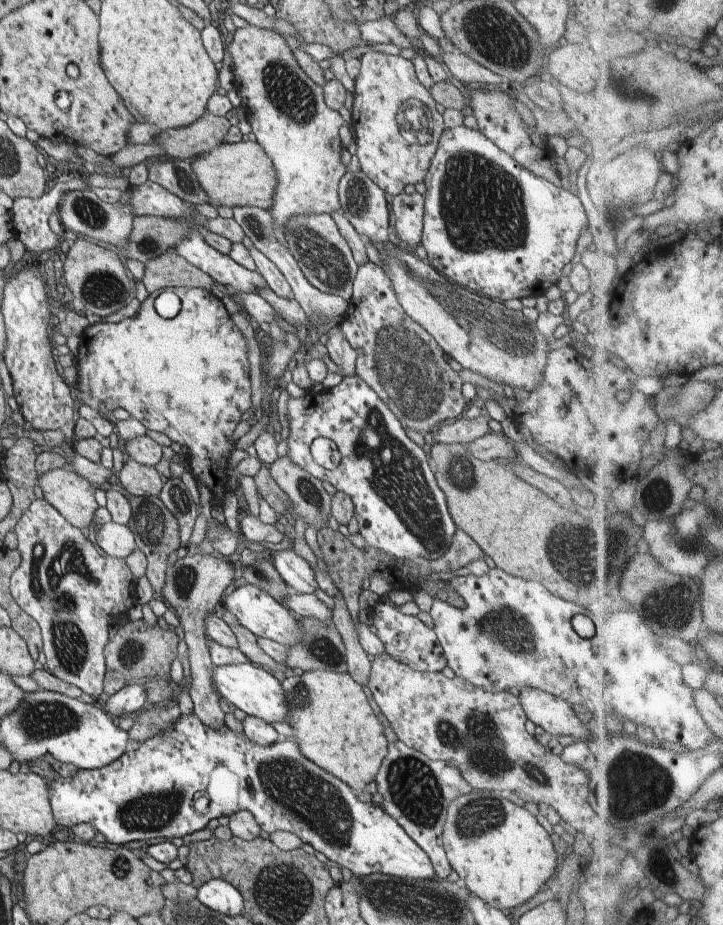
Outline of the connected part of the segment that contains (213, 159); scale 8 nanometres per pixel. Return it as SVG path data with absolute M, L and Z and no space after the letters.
M257 142L221 143L217 148L192 159L191 168L213 207L268 209L273 204L276 174L270 158Z

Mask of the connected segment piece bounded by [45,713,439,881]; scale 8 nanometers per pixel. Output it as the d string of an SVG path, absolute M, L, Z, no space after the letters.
M194 713L182 715L178 723L162 735L147 739L138 750L128 750L105 768L79 769L72 778L46 778L45 782L56 825L62 828L90 824L98 836L104 835L108 843L118 846L141 840L183 838L203 830L214 818L230 817L246 810L264 831L294 833L302 843L309 843L324 854L331 865L354 875L381 873L416 881L439 879L426 852L380 806L359 802L344 782L307 760L292 738L281 737L275 744L262 747L227 726L220 729L206 727Z

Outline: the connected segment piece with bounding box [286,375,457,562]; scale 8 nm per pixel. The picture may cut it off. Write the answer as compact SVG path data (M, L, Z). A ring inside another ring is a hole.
M357 375L352 377L344 377L343 382L340 382L337 386L330 388L328 390L323 390L322 392L312 392L312 390L307 390L306 395L302 398L288 398L288 439L287 448L288 455L287 458L296 464L302 471L308 472L311 476L318 478L320 481L328 481L332 486L336 487L336 491L346 494L353 503L354 506L354 517L358 521L360 527L359 534L368 543L370 547L374 547L379 551L384 551L389 555L394 556L394 558L402 558L404 560L413 560L416 558L426 559L428 562L437 560L438 557L445 555L445 552L450 547L452 543L452 536L455 534L457 527L455 526L449 511L447 498L442 488L438 484L438 480L432 470L429 468L428 460L430 459L427 448L420 448L418 444L415 444L406 435L405 427L402 422L388 409L385 403L364 383L362 378ZM324 437L332 442L336 443L338 451L340 451L340 456L342 457L342 462L338 469L330 471L319 466L317 462L313 459L310 452L310 445L315 438Z

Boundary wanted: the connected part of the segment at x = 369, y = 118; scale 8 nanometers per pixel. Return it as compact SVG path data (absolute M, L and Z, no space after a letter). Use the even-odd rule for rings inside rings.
M368 50L360 60L361 66L355 79L354 106L352 106L352 123L356 132L356 155L360 161L361 172L366 174L384 193L396 197L403 193L406 186L422 183L434 157L441 133L445 130L442 114L436 110L436 102L428 89L418 81L415 67L410 60L402 56L393 56ZM412 107L422 108L428 114L428 127L416 132L406 120L406 111Z

